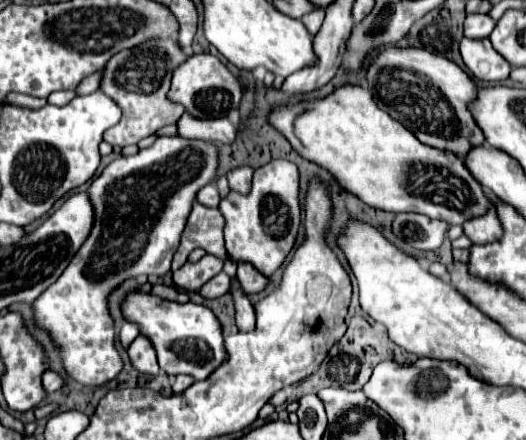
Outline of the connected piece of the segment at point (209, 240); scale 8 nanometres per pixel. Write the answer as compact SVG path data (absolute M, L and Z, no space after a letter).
M195 202L181 236L181 244L173 256L171 270L181 268L187 262L189 252L195 248L203 248L207 254L227 260L227 252L223 248L223 228L225 218L219 212L219 208L207 208Z

